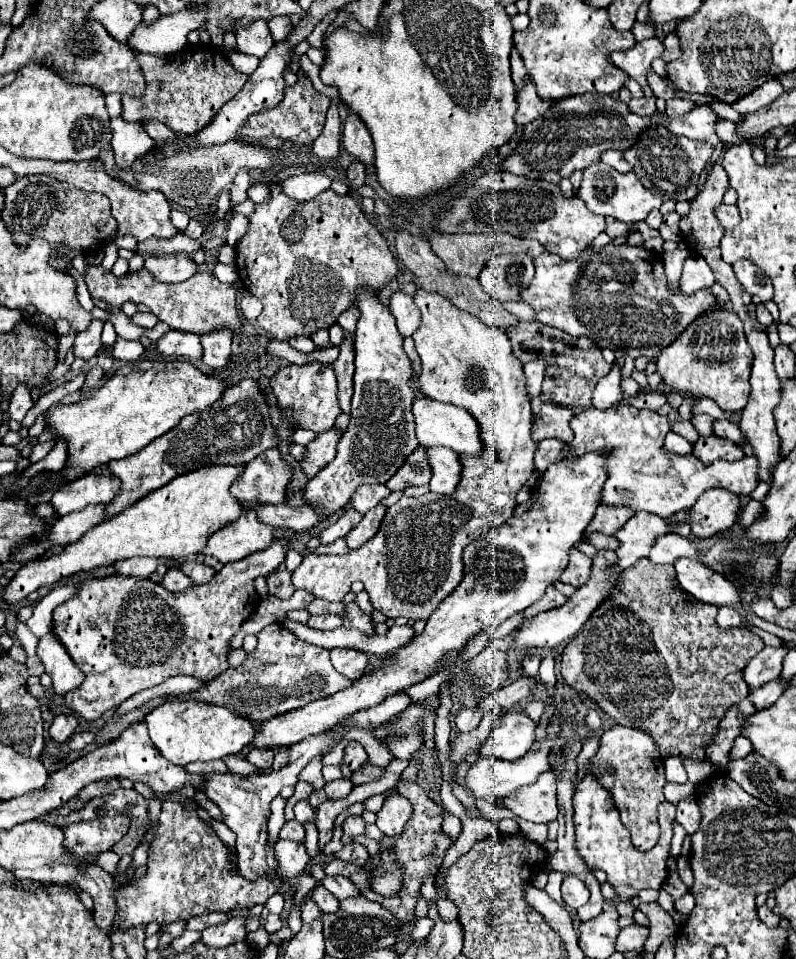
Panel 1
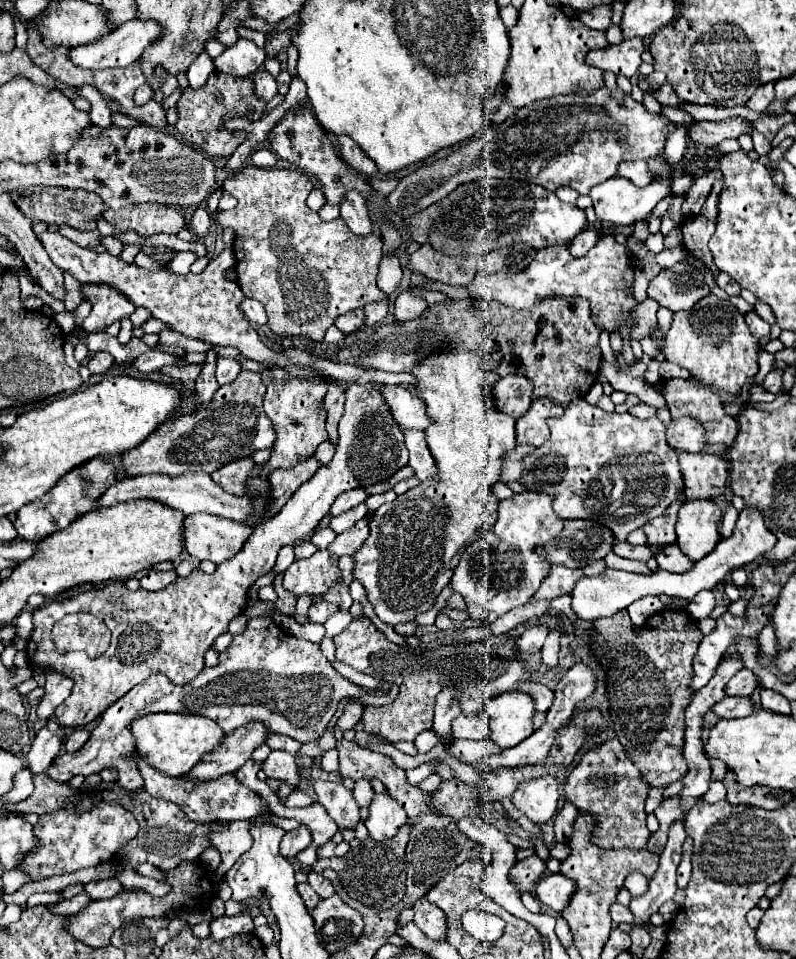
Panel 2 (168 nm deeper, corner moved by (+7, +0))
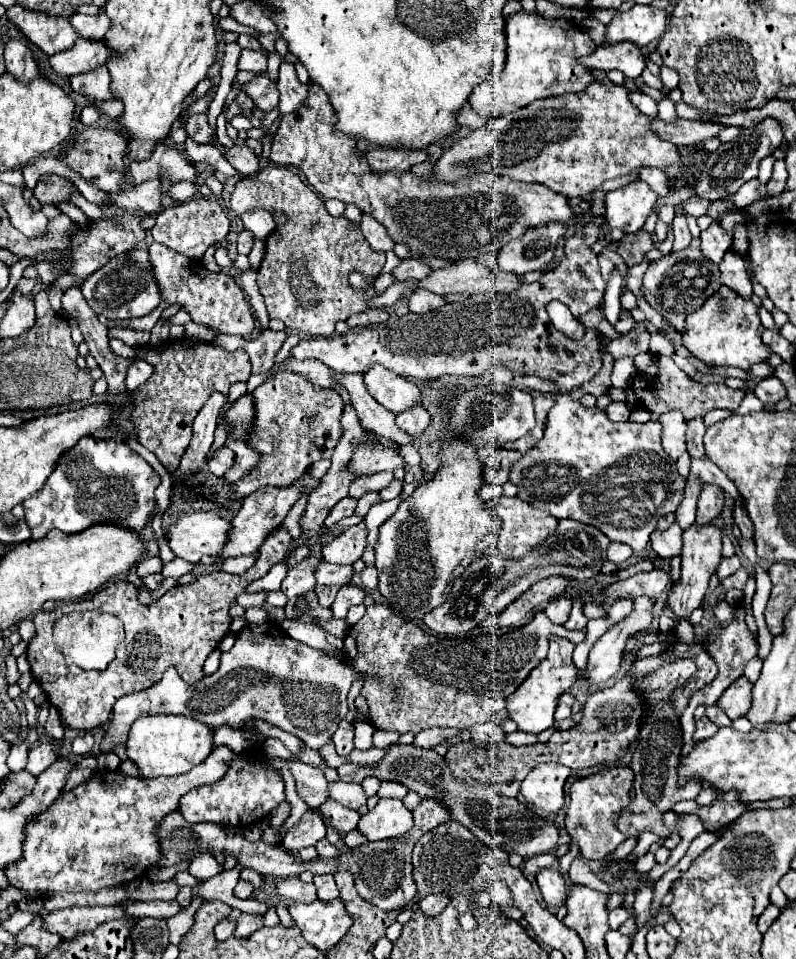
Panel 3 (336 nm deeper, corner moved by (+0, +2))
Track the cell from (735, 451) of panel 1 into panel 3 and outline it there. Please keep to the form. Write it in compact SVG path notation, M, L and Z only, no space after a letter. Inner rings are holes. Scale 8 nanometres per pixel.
M704 485L702 493L698 497L698 509L696 509L696 525L708 525L712 523L724 507L724 493L716 485Z

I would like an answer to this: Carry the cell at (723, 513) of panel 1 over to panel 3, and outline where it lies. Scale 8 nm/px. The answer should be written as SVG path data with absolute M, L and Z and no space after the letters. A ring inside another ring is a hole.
M692 525L684 531L684 547L682 547L682 571L680 571L680 579L678 583L670 589L666 605L668 609L678 617L678 619L688 619L690 613L694 609L698 609L702 605L702 599L706 595L708 589L708 581L718 565L718 561L722 559L720 549L722 549L722 531L714 525L710 527L698 527Z

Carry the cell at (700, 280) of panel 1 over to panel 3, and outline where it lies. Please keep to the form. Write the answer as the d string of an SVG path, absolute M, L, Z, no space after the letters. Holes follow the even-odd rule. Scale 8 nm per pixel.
M664 255L650 263L648 271L644 273L644 281L642 281L642 297L646 299L646 303L650 303L678 333L686 331L686 321L684 321L686 315L700 309L704 301L712 297L722 285L716 265L710 265L710 263L702 265L692 259L688 263L678 263L676 273L670 275L670 255ZM688 263L694 263L694 265L688 265ZM692 269L698 269L698 271L692 271ZM702 269L706 271L704 277L702 277Z

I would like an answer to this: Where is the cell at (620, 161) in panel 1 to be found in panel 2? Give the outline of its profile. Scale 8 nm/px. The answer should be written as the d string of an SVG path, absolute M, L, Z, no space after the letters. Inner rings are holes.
M627 161L627 163L619 163L619 171L617 175L631 179L637 187L645 187L651 183L653 175L647 169L645 161Z

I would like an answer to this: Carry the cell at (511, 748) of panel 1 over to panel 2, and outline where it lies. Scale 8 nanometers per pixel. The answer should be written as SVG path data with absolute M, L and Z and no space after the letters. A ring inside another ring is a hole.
M519 691L503 693L487 703L487 713L491 721L491 739L501 747L509 749L519 745L529 737L533 729L533 701L529 695Z

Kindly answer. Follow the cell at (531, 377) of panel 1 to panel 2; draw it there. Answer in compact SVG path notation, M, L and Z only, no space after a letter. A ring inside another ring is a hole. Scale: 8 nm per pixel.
M505 375L491 389L491 399L495 399L491 403L513 417L521 417L531 405L531 395L531 381L525 375Z

